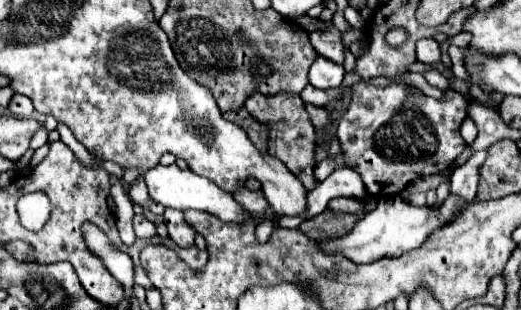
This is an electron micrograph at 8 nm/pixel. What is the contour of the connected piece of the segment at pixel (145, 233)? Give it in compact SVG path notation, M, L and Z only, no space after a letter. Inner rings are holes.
M134 215L132 223L134 223L134 231L136 231L138 239L152 239L152 237L156 237L156 225L150 223L144 215Z

